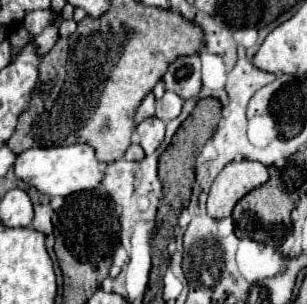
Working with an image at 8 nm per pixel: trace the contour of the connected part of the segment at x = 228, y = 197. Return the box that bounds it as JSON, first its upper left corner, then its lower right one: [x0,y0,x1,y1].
[207,159,269,219]

